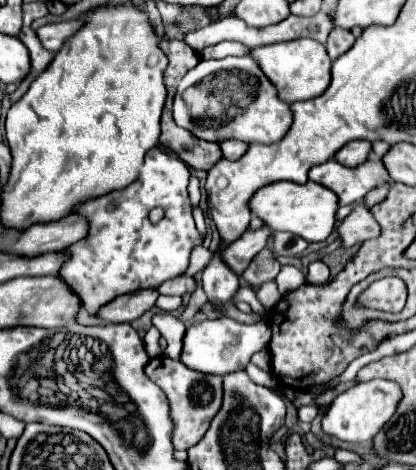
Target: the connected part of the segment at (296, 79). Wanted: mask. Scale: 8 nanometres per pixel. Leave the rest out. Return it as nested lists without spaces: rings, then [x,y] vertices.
[[[299,38],[291,42],[277,42],[269,46],[259,46],[249,50],[251,58],[259,64],[263,74],[277,88],[277,94],[283,102],[293,104],[297,100],[307,100],[323,94],[331,80],[331,60],[325,52],[325,46],[311,38]]]

